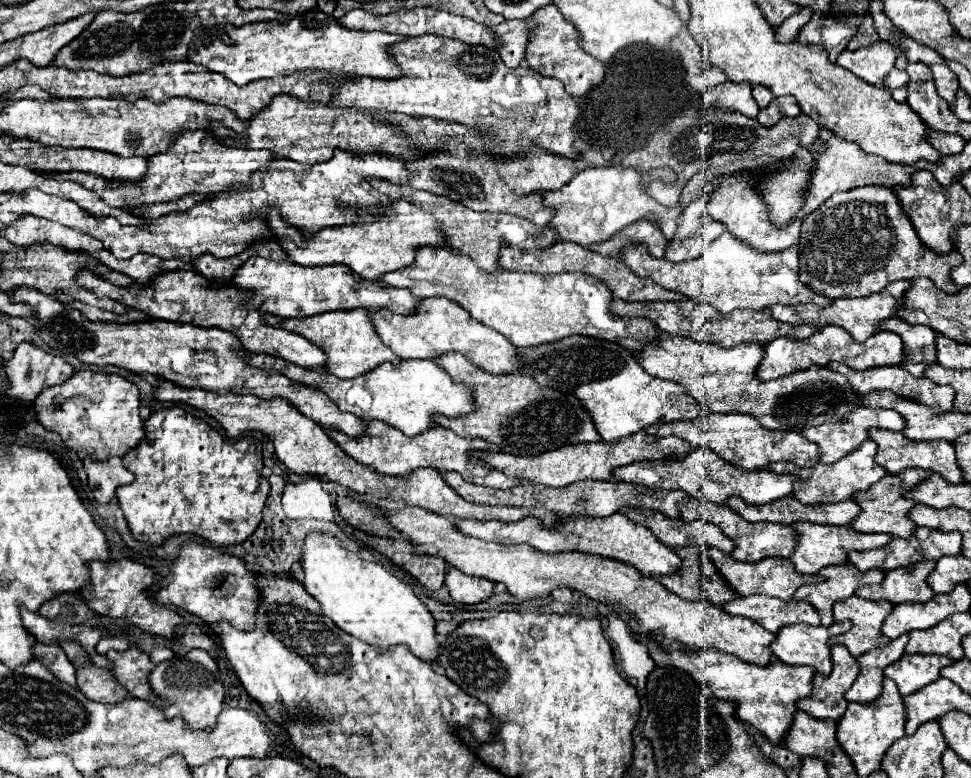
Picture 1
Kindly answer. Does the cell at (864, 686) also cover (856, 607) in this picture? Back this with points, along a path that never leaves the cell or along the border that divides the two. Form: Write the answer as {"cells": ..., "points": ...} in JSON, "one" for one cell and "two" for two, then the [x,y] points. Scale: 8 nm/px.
{"cells":"two","points":[[857,658],[868,653],[871,649],[887,645],[892,640]]}

